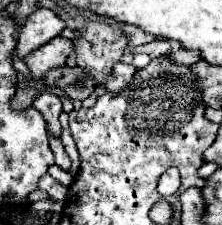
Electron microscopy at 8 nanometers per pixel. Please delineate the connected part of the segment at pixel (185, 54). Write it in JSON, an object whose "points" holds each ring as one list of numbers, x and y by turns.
{"points":[[180,49,180,51,176,51,176,53,170,53,168,55,168,59,172,61,172,63,184,63,184,65,192,65,192,63,196,63,196,61,200,61,202,57,200,57,200,53,198,51,190,51,190,49]]}

